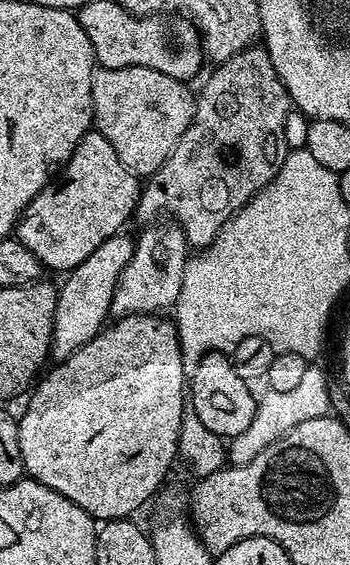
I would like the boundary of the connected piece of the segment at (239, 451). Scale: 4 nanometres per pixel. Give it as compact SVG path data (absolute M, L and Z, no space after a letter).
M309 364L305 368L304 378L296 387L289 392L273 392L267 390L258 399L255 407L255 415L249 428L241 432L237 437L229 442L229 462L232 466L240 466L249 460L253 460L266 446L273 444L279 438L283 438L297 424L305 420L317 420L328 417L331 406L331 390L327 387L327 378L323 375L323 370L317 364Z

